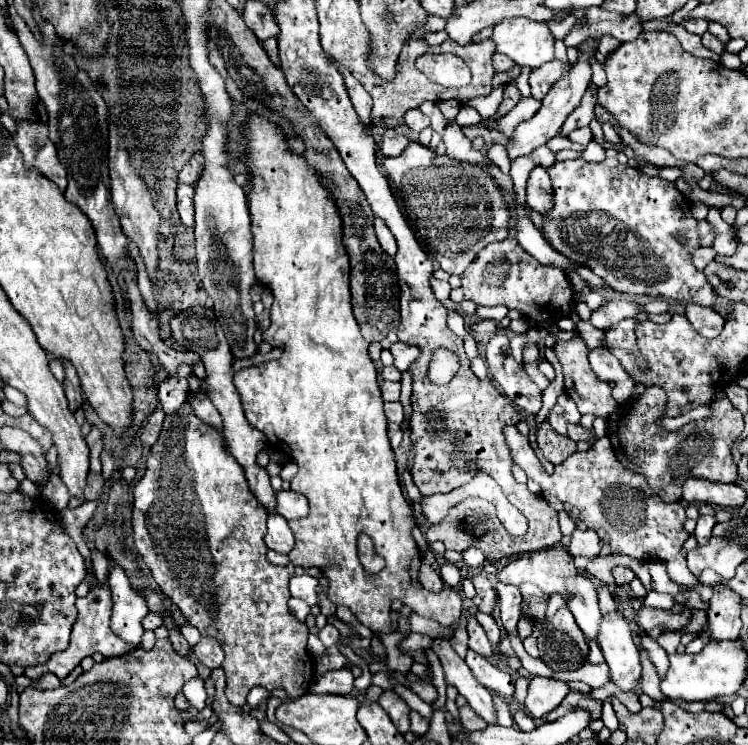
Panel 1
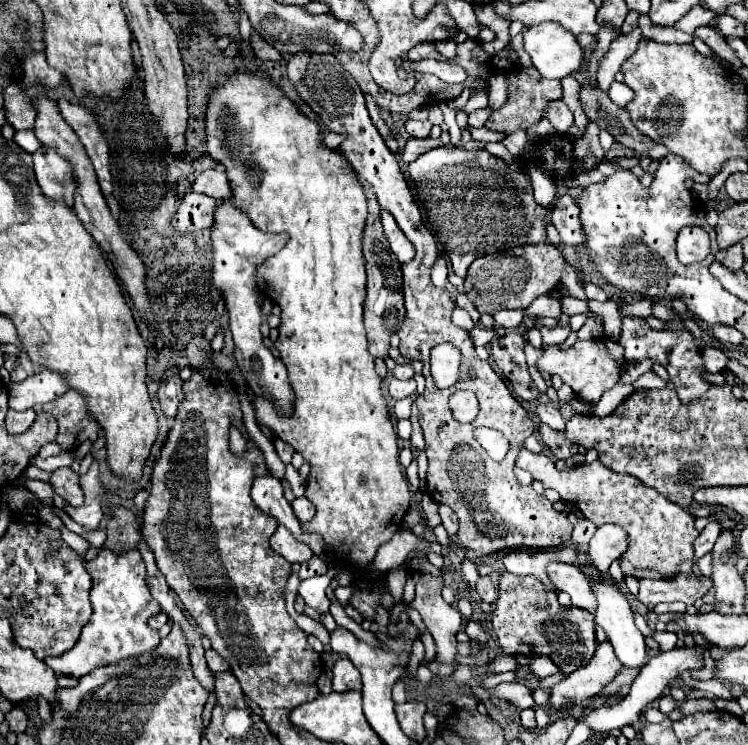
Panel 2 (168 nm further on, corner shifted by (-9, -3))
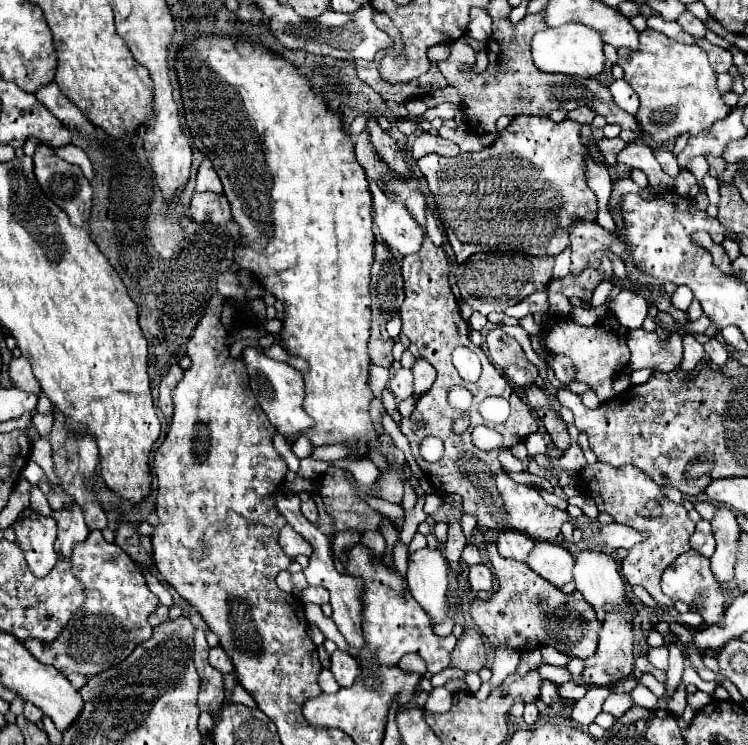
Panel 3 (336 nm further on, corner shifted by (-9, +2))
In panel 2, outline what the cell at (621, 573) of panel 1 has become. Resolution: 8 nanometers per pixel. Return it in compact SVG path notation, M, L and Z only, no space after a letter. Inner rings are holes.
M691 572L691 574L677 574L677 578L673 580L641 578L639 584L641 590L637 598L649 608L653 608L659 602L677 602L677 600L691 606L695 604L695 600L703 598L703 594L709 592L711 578L697 576L695 572Z

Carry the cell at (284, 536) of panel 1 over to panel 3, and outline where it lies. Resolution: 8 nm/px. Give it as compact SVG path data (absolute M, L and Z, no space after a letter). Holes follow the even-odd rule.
M285 525L281 529L281 533L279 533L279 545L285 551L285 555L291 557L291 559L295 559L297 555L305 555L305 557L311 555L311 545L299 533L295 533L291 525Z

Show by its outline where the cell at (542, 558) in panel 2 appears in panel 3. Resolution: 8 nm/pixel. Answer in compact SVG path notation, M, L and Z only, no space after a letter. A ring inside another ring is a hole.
M505 531L497 539L497 549L501 557L505 559L515 559L515 561L525 561L533 549L533 539L529 539L523 533L515 531Z

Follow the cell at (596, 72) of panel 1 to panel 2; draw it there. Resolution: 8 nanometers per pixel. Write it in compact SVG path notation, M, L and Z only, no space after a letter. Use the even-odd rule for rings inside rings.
M613 82L611 88L609 88L609 98L619 104L619 106L627 106L631 100L633 100L633 92L627 84L621 84L621 82Z

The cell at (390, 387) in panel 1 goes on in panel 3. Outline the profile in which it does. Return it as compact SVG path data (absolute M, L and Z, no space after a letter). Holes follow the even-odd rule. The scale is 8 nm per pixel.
M399 369L393 373L393 377L389 379L389 391L397 397L397 401L403 401L407 397L413 395L413 373L411 369Z

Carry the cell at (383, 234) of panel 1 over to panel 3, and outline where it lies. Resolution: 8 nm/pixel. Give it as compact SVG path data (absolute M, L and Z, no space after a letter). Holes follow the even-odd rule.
M369 183L373 195L373 211L375 211L375 225L383 237L383 241L397 253L411 255L419 251L423 241L423 231L419 225L407 215L407 209L399 201L387 199L377 183Z

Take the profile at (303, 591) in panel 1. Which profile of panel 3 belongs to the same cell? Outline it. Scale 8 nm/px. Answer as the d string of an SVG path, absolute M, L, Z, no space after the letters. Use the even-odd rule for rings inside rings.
M307 587L307 589L301 593L301 599L303 599L305 603L315 603L315 605L329 603L329 595L327 595L327 589L325 589L325 587Z

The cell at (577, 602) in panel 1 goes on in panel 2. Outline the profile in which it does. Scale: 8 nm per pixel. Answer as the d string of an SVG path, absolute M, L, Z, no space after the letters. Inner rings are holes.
M553 562L547 564L547 576L555 590L567 592L573 600L573 606L583 608L587 612L595 612L595 596L589 588L589 578L581 572L579 566Z

